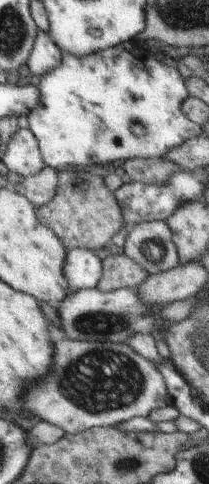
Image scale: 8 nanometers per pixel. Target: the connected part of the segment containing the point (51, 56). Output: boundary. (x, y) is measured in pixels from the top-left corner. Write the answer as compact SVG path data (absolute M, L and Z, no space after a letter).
M39 31L35 37L35 42L29 55L26 68L35 80L62 63L62 52L53 42L53 39L43 31Z

